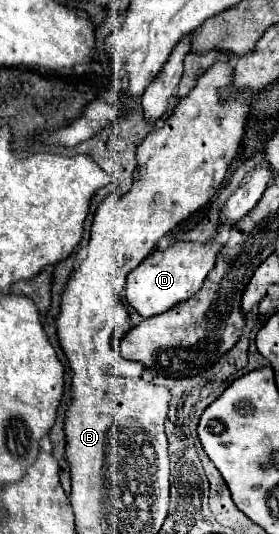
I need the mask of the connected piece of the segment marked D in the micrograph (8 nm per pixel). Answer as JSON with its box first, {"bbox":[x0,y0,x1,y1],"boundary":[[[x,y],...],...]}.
{"bbox":[126,240,222,318],"boundary":[[[216,240],[210,242],[176,242],[166,250],[154,250],[140,262],[126,280],[126,300],[130,306],[144,318],[162,314],[170,310],[174,304],[188,300],[202,288],[208,272],[214,268],[216,254],[220,252],[222,244]]]}

